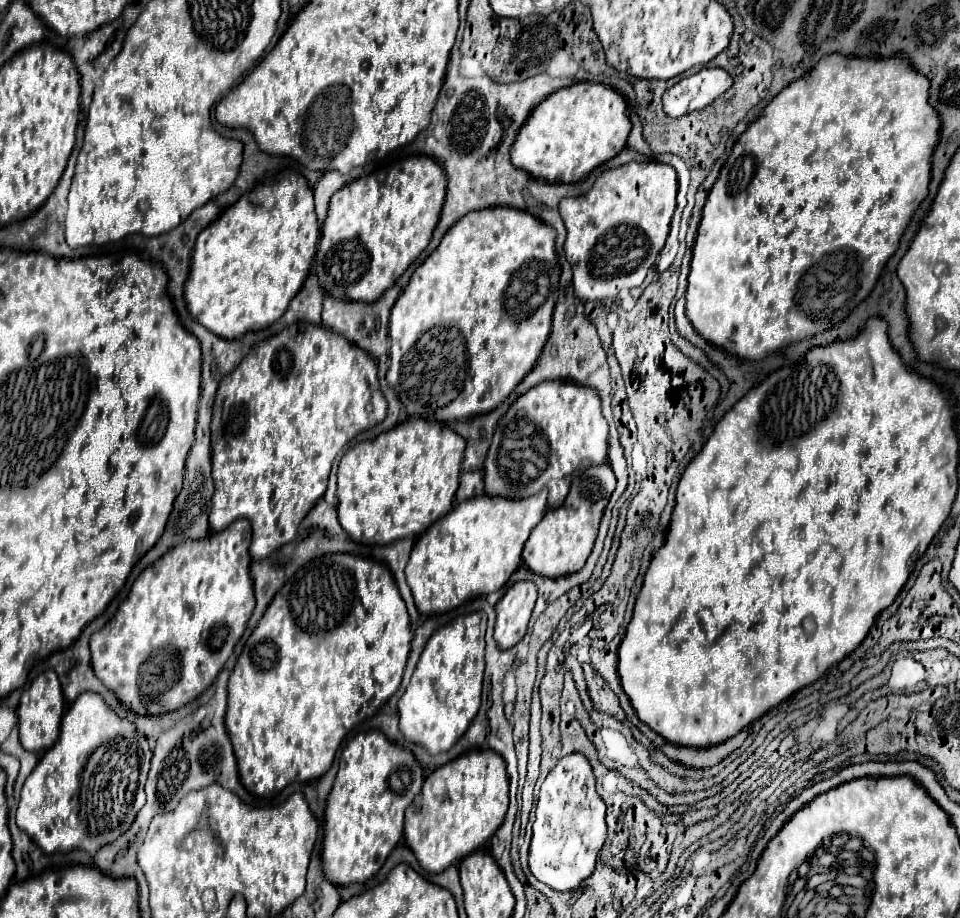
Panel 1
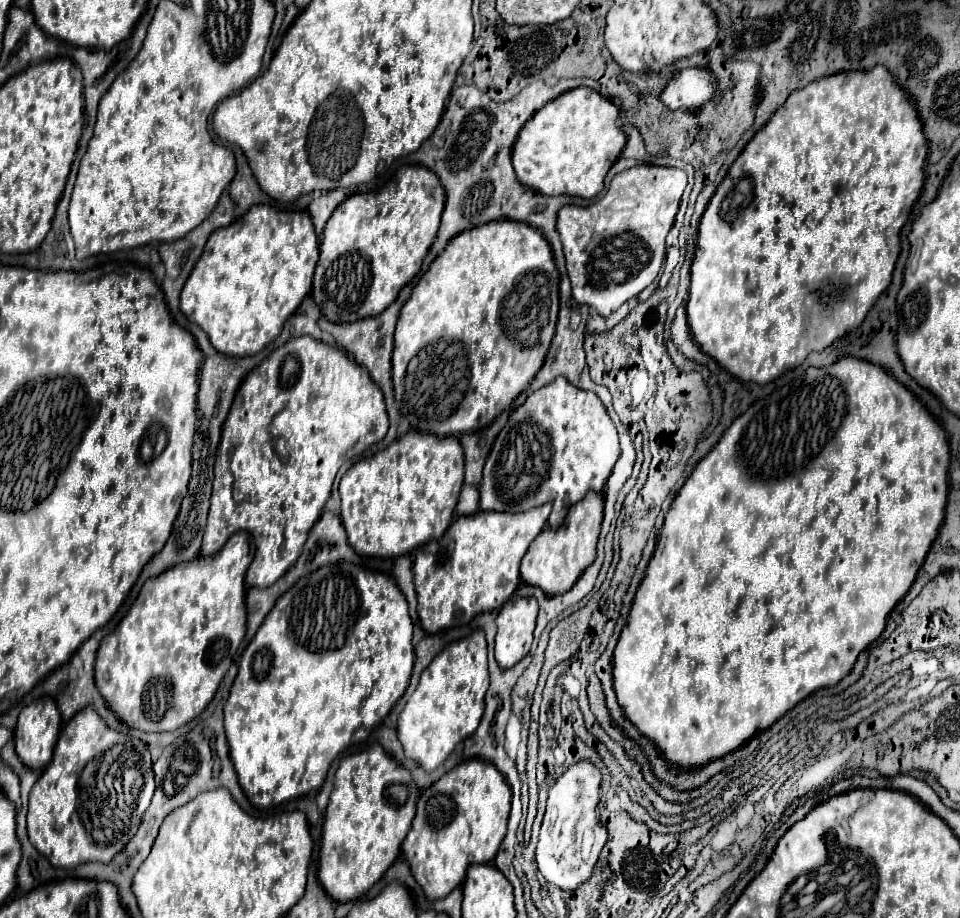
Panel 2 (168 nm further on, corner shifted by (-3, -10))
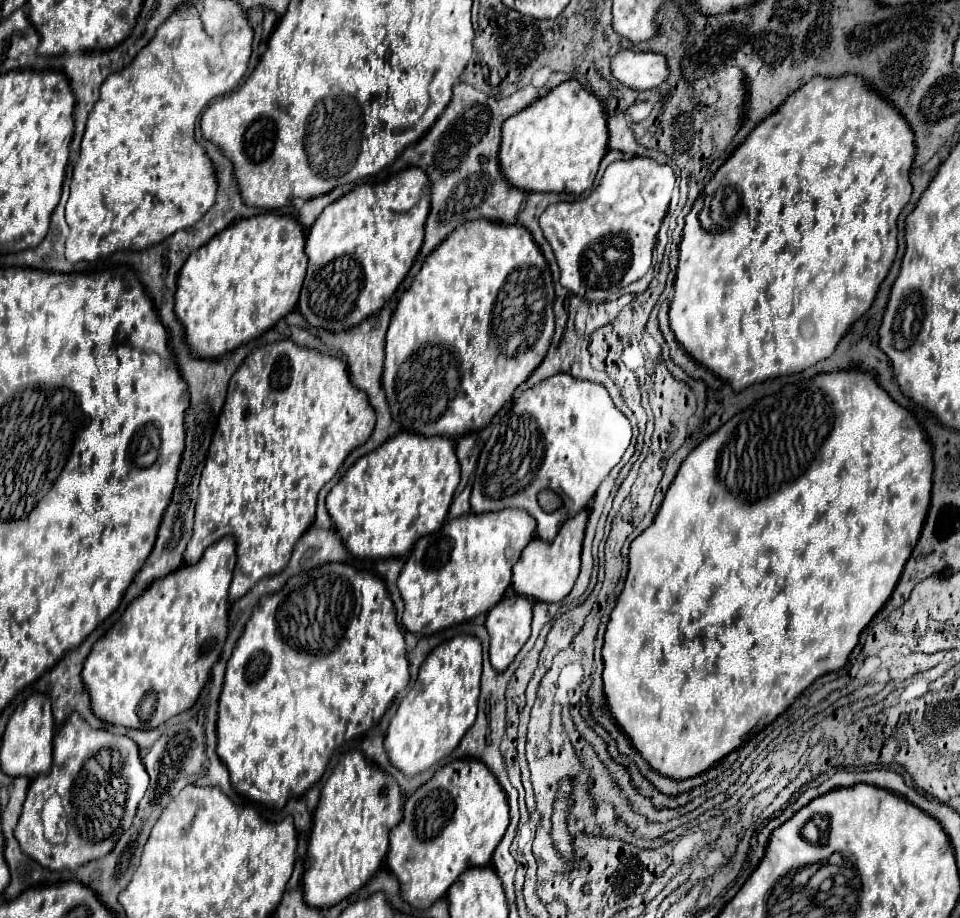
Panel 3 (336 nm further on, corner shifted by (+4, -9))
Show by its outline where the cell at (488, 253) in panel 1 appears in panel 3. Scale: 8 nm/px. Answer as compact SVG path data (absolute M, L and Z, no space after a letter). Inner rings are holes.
M475 221L475 223L463 223L463 227L457 227L423 263L421 271L415 275L411 287L403 293L403 297L397 303L397 309L393 313L389 331L387 331L387 345L385 345L385 365L383 365L383 391L387 395L387 403L391 407L391 415L395 421L401 423L401 427L409 433L417 435L443 435L443 437L457 437L467 431L479 431L485 429L493 415L513 397L513 391L537 369L537 365L543 361L551 335L553 335L553 281L551 271L541 255L537 243L533 241L531 233L525 227L519 225L505 225L505 223L491 223L491 221Z

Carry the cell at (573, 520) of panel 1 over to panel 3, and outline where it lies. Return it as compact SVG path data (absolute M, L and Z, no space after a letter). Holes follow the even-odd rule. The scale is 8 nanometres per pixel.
M583 509L577 515L573 515L571 519L567 519L551 543L543 543L543 539L539 539L539 537L531 539L531 543L523 549L519 561L513 567L513 589L519 595L531 597L535 601L559 603L571 593L575 579L579 575L581 543L583 543L583 535L585 535L587 515L589 515L587 509Z

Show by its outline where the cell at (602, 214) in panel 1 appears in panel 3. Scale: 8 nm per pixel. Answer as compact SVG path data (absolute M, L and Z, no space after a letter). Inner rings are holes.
M633 157L611 163L587 199L547 207L539 223L557 257L561 285L585 301L603 303L611 293L639 281L651 267L651 253L673 185L675 173L669 165Z

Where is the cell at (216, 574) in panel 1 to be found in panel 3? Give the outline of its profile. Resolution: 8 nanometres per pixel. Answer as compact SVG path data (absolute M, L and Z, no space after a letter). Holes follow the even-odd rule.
M223 537L219 543L207 547L199 563L183 565L171 575L155 581L143 595L129 603L113 629L95 643L85 659L81 677L89 691L93 713L99 719L111 725L149 731L195 705L227 641L229 585L235 569L235 547L235 537Z

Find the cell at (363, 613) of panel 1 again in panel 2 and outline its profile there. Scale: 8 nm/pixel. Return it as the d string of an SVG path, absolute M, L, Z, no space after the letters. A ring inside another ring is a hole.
M338 562L338 564L318 568L316 572L298 580L286 594L278 598L276 606L270 610L264 624L258 628L256 636L244 650L238 664L238 676L230 688L230 696L224 706L224 728L226 728L226 738L230 744L230 760L236 768L240 786L246 792L248 800L258 808L268 808L268 806L276 806L276 804L294 800L298 796L304 796L312 790L320 790L334 758L342 754L351 744L366 741L369 738L366 735L382 722L382 718L392 710L392 706L406 692L412 666L414 666L414 646L412 646L412 620L408 616L408 604L388 574L376 574L360 566L354 566L350 562Z

